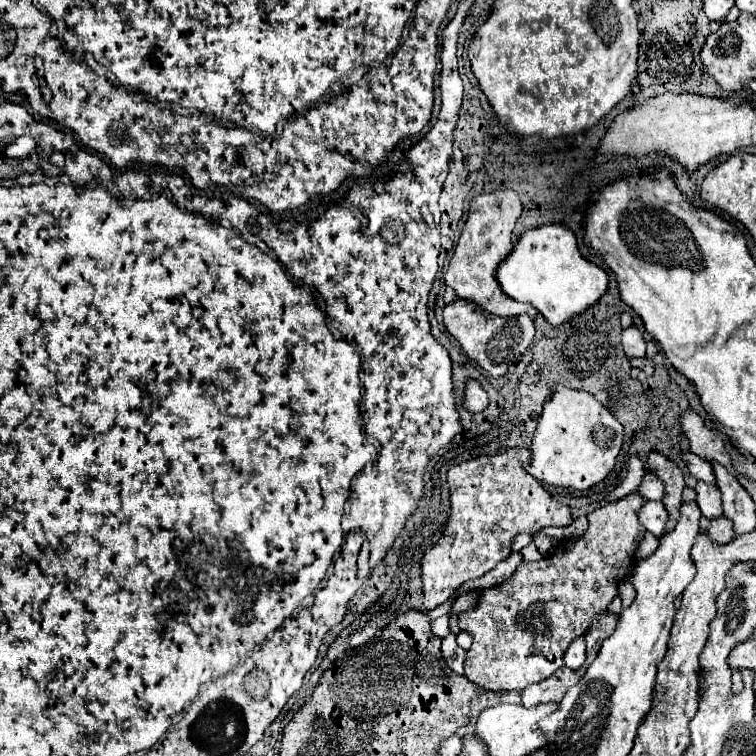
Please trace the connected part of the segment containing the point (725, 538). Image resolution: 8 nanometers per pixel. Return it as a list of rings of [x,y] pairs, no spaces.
[[[725,515],[719,517],[719,521],[707,521],[705,517],[701,517],[701,529],[707,531],[711,539],[717,543],[729,543],[735,537],[735,531],[731,529],[731,521],[727,521]]]

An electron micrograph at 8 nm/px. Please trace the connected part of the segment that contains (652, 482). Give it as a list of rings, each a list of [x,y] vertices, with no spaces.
[[[647,471],[637,487],[637,493],[643,497],[643,499],[653,499],[653,501],[661,501],[663,497],[663,491],[665,491],[665,485],[663,481],[653,473],[653,471]]]

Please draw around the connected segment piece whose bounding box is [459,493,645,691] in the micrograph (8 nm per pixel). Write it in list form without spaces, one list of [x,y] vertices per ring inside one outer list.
[[[631,493],[631,495],[627,495],[627,497],[623,497],[623,499],[615,501],[615,503],[607,503],[607,505],[603,505],[603,507],[595,509],[593,513],[587,515],[587,517],[589,517],[589,529],[587,529],[587,533],[585,533],[583,537],[579,537],[579,539],[569,539],[569,541],[567,541],[567,539],[565,539],[565,541],[559,541],[557,547],[555,547],[555,551],[549,553],[547,557],[543,557],[541,561],[533,561],[533,563],[527,563],[527,561],[525,561],[525,563],[521,563],[521,565],[517,567],[517,571],[515,571],[505,583],[479,591],[477,605],[475,605],[473,609],[467,609],[467,611],[461,611],[461,613],[459,613],[459,627],[461,627],[461,631],[467,631],[467,633],[473,637],[473,645],[471,645],[471,651],[467,651],[467,661],[465,661],[465,677],[467,677],[471,683],[475,683],[477,687],[487,689],[487,691],[523,691],[527,685],[539,683],[539,681],[551,677],[551,675],[563,665],[563,653],[567,651],[567,647],[571,645],[571,641],[573,641],[575,637],[585,635],[585,631],[589,629],[591,621],[593,621],[599,613],[605,613],[607,605],[609,605],[609,603],[615,599],[615,595],[617,595],[617,585],[619,585],[619,583],[629,575],[629,571],[631,571],[631,565],[633,565],[633,561],[635,561],[635,551],[637,551],[637,547],[639,547],[639,541],[641,541],[643,535],[645,535],[645,527],[643,527],[643,525],[639,523],[639,519],[637,519],[637,511],[641,509],[641,505],[643,505],[643,499],[641,499],[637,493]]]

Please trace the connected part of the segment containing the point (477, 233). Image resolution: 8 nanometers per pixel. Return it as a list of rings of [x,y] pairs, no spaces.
[[[501,189],[501,191],[477,195],[471,201],[467,223],[465,223],[463,233],[453,249],[451,263],[445,271],[445,285],[449,285],[457,293],[459,299],[467,299],[467,301],[475,303],[477,307],[481,307],[483,311],[487,311],[491,315],[499,315],[499,317],[515,317],[521,313],[527,313],[527,315],[535,313],[535,309],[531,305],[511,301],[511,297],[507,297],[499,289],[499,283],[495,281],[495,269],[507,257],[507,253],[511,253],[511,247],[513,247],[511,233],[513,233],[513,227],[521,215],[521,211],[523,211],[521,201],[513,189]]]

